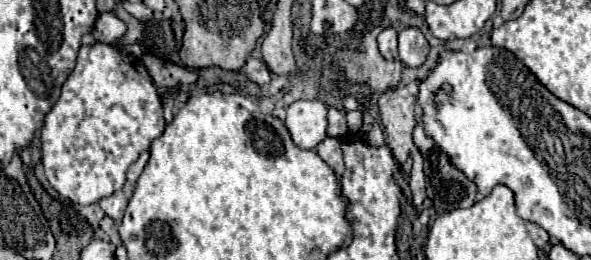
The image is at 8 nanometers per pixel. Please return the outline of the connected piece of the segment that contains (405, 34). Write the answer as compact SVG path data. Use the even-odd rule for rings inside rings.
M416 26L404 28L398 34L398 60L404 62L408 68L422 66L426 62L428 50L430 50L430 44Z

